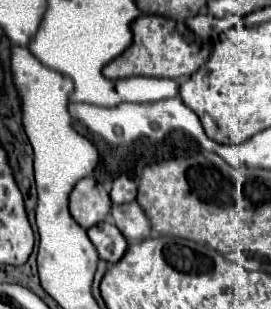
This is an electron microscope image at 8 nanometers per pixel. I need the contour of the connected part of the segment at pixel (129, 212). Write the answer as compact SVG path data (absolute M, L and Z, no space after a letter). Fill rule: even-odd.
M138 202L114 206L110 214L112 214L116 226L120 228L120 232L126 236L126 240L130 244L150 238L152 226L150 226L150 220L148 220L146 212L140 208Z

